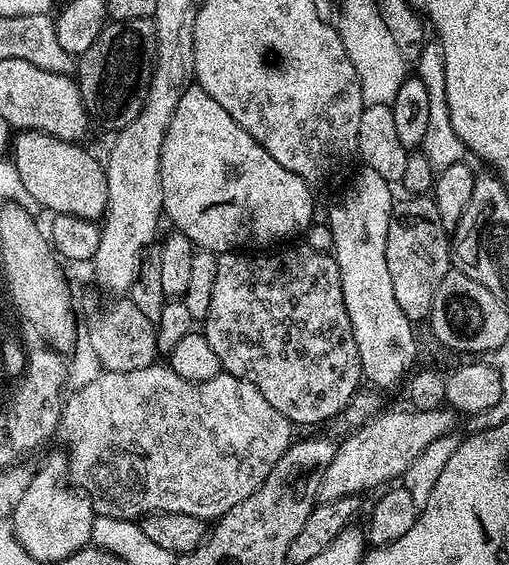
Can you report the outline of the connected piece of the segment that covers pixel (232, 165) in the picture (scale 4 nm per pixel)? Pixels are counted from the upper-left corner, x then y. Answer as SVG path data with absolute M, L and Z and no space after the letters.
M194 83L190 85L187 91L183 91L183 99L179 99L179 107L175 111L175 115L171 119L171 127L167 127L167 135L163 139L163 151L159 159L159 171L161 172L161 208L170 226L179 227L180 232L187 233L192 239L194 246L198 250L208 251L215 254L223 254L230 251L241 251L254 241L257 245L265 245L268 241L281 241L284 237L293 237L304 234L310 225L314 224L313 217L313 193L314 190L299 175L295 175L295 171L287 171L287 167L275 163L275 159L271 159L271 155L267 155L267 151L263 151L263 147L255 139L251 139L251 135L247 135L247 131L243 131L243 127L239 127L239 123L235 123L235 119L231 119L231 115L227 115L227 111L223 111L223 107L219 107L219 103L215 103L215 99L211 99L211 95L207 95L207 91L203 91L200 85Z

